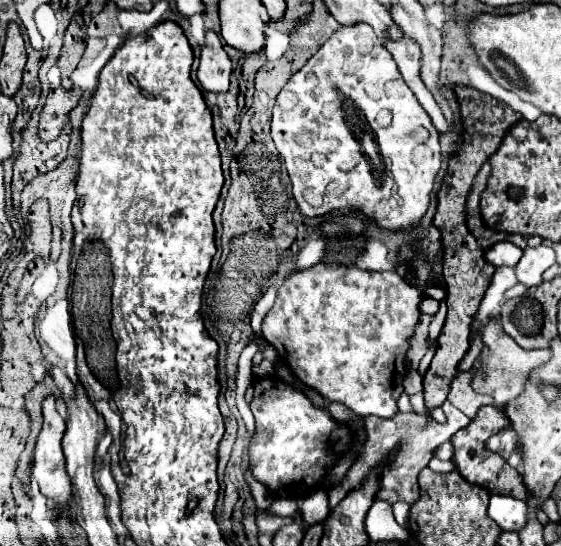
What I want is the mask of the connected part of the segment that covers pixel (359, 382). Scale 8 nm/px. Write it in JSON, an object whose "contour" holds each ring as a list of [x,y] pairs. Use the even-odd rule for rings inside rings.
{"contour":[[[315,264],[307,270],[301,272],[293,272],[285,284],[277,290],[277,298],[273,308],[267,312],[267,316],[263,318],[263,338],[275,346],[279,360],[283,360],[293,372],[297,372],[297,376],[311,388],[315,388],[319,394],[323,394],[329,402],[341,402],[345,404],[349,410],[353,410],[357,416],[393,416],[397,412],[397,398],[403,392],[403,376],[405,376],[405,352],[407,352],[407,338],[413,332],[413,326],[419,322],[419,302],[421,302],[421,294],[419,288],[415,284],[405,282],[403,276],[399,276],[397,272],[365,272],[357,266],[337,266],[337,264]]]}

